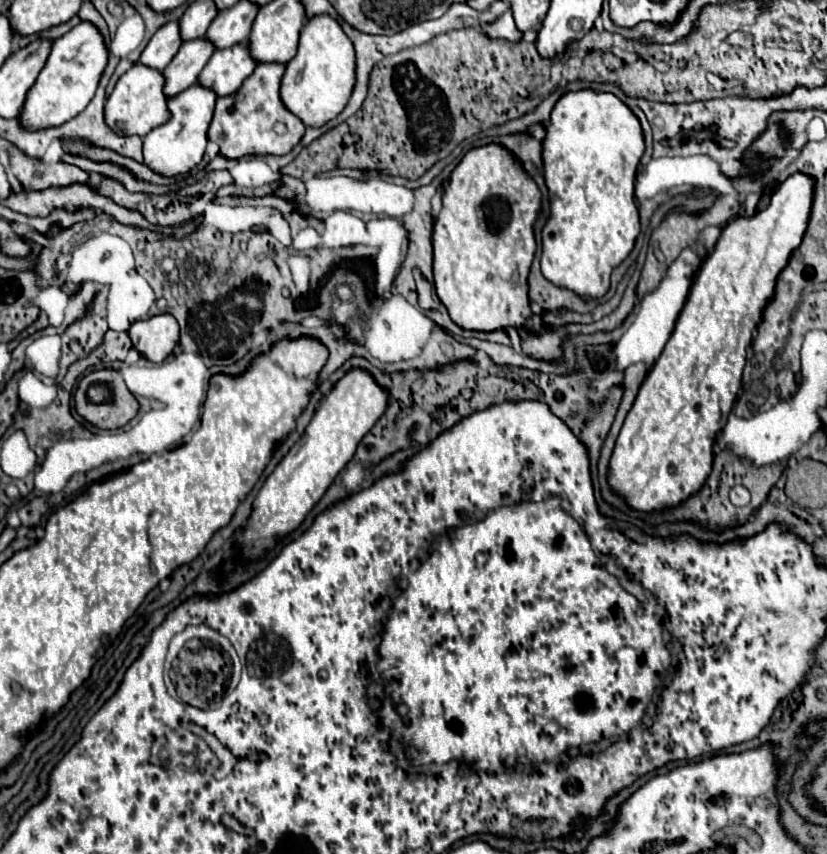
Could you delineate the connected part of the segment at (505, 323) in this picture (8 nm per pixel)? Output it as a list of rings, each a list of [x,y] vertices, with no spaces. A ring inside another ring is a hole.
[[[489,143],[483,147],[471,149],[465,153],[461,163],[453,169],[453,173],[449,177],[449,185],[445,187],[445,193],[443,193],[443,207],[441,207],[435,227],[433,227],[433,275],[435,275],[437,295],[439,295],[441,303],[447,307],[451,319],[459,327],[475,329],[475,331],[491,331],[491,329],[499,329],[499,327],[515,327],[515,329],[523,327],[525,315],[531,313],[531,305],[529,305],[529,297],[527,297],[527,275],[529,275],[533,255],[537,251],[533,225],[535,225],[539,213],[541,213],[541,191],[539,191],[537,183],[533,181],[533,177],[527,171],[523,171],[523,167],[519,167],[519,159],[515,159],[515,155],[511,155],[511,151],[507,151],[503,145]]]

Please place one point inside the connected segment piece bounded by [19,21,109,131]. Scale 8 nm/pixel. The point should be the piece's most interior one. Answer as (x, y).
(67, 83)

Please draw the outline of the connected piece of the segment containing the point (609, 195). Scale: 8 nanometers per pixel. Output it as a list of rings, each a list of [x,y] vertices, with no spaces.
[[[579,89],[565,93],[553,107],[543,139],[545,183],[551,195],[551,219],[543,227],[543,275],[581,297],[603,297],[609,289],[611,271],[631,253],[641,231],[635,199],[635,171],[645,151],[643,129],[635,113],[613,93]]]

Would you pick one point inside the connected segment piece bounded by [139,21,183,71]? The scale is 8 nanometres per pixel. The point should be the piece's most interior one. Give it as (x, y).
(165, 43)

